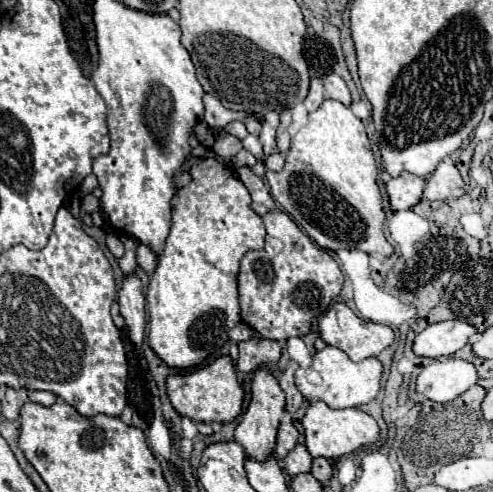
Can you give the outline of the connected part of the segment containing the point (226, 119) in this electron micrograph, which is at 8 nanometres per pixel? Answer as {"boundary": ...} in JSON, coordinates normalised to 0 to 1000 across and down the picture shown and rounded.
{"boundary":[[[416,191],[412,199],[416,207],[416,248],[424,252],[424,260],[456,260],[465,248],[473,244],[497,244],[505,236],[513,236],[513,228],[477,228],[477,224],[460,224],[436,195]]]}

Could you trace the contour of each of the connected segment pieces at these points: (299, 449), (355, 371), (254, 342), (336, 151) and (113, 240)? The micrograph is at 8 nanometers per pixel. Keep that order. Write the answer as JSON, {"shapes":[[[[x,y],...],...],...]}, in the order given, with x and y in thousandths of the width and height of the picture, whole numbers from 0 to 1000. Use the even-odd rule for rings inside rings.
{"shapes":[[[[602,902],[578,931],[578,955],[586,967],[602,967],[602,963],[615,963],[615,959],[627,959],[631,955],[631,923],[623,919],[623,911],[615,902]]],[[[659,703],[655,711],[647,711],[631,736],[631,748],[643,756],[643,764],[639,764],[643,772],[627,768],[627,760],[619,760],[619,752],[606,748],[598,756],[598,780],[623,813],[631,813],[631,817],[651,813],[671,829],[720,829],[720,825],[761,813],[761,805],[769,797],[769,772],[777,760],[777,740],[765,728],[716,736],[716,732],[708,732],[708,724],[696,711],[688,711],[680,703]]],[[[509,687],[501,695],[485,695],[481,752],[509,756],[521,748],[542,748],[554,736],[562,736],[566,724],[570,724],[570,703],[558,691]]],[[[659,203],[639,228],[627,232],[627,248],[590,280],[590,301],[586,301],[586,309],[578,317],[574,346],[542,350],[542,366],[546,366],[546,378],[550,378],[554,402],[590,435],[590,443],[602,451],[602,459],[615,463],[651,504],[659,504],[659,508],[692,508],[692,504],[716,508],[720,504],[720,508],[732,508],[732,512],[744,512],[744,516],[777,516],[777,520],[801,516],[797,500],[781,488],[781,476],[777,476],[777,451],[781,451],[777,398],[773,398],[773,386],[765,378],[765,329],[761,329],[761,317],[757,317],[757,305],[753,305],[753,293],[748,293],[748,280],[744,280],[744,268],[740,268],[740,252],[704,215],[696,215],[692,207]]],[[[217,476],[213,496],[217,496],[217,504],[225,508],[225,516],[229,516],[233,524],[245,524],[245,520],[249,520],[249,492],[245,492],[233,476]]]]}

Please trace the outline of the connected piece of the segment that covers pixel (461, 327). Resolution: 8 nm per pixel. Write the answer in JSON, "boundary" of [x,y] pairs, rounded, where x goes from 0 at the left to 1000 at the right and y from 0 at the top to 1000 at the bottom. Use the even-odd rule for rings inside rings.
{"boundary":[[[903,650],[866,663],[846,679],[838,711],[862,728],[907,728],[935,711],[968,667],[947,650]]]}

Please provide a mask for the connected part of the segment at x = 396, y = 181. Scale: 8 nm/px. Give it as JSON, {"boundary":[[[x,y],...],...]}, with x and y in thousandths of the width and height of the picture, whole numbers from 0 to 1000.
{"boundary":[[[817,350],[805,362],[793,362],[785,370],[785,394],[789,394],[789,411],[793,411],[793,427],[830,427],[834,419],[842,419],[854,398],[858,398],[858,382],[862,382],[862,362]]]}

